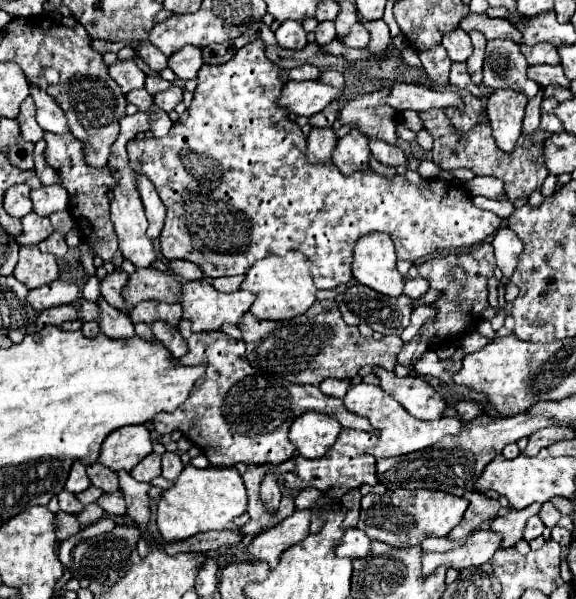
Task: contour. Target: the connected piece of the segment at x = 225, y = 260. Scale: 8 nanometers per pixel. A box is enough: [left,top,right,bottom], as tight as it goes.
[128,41,502,289]

